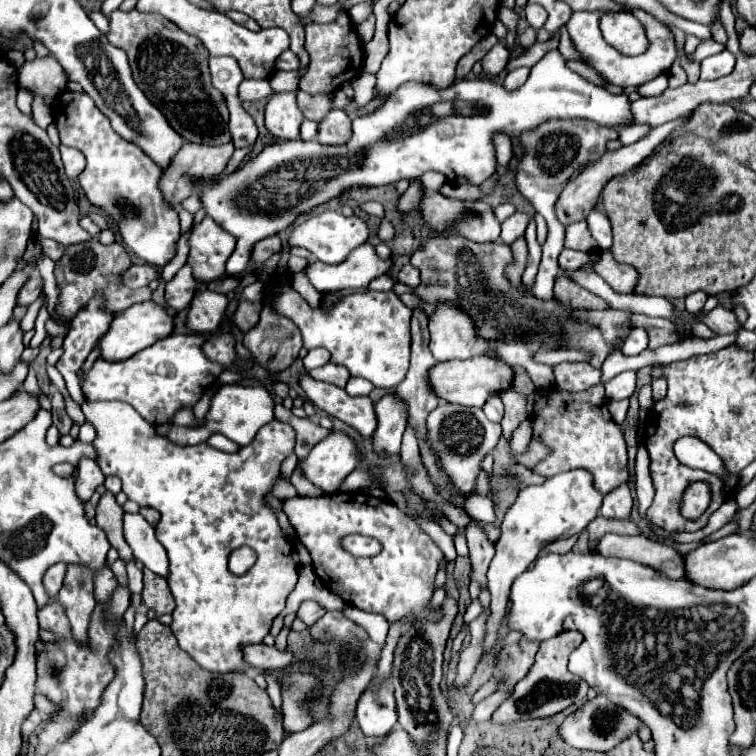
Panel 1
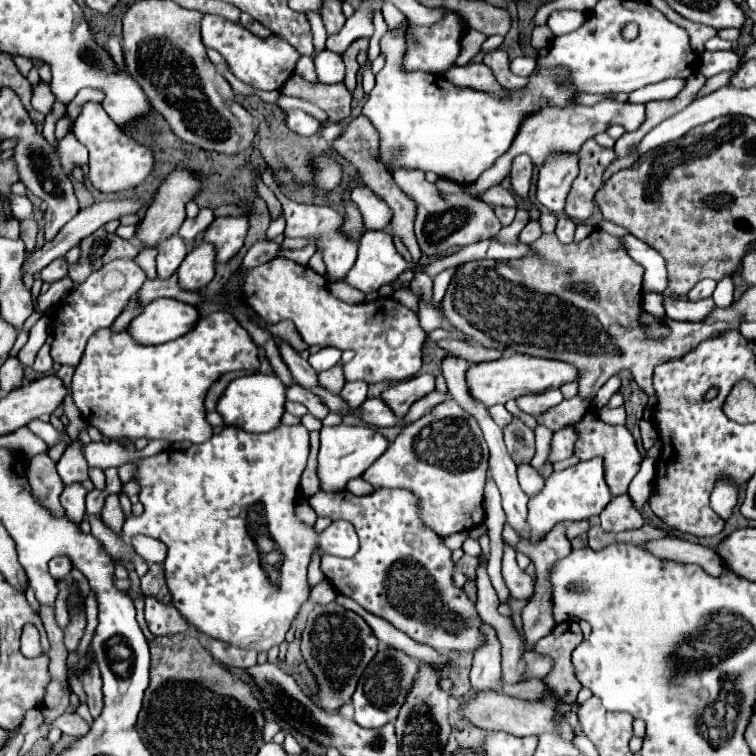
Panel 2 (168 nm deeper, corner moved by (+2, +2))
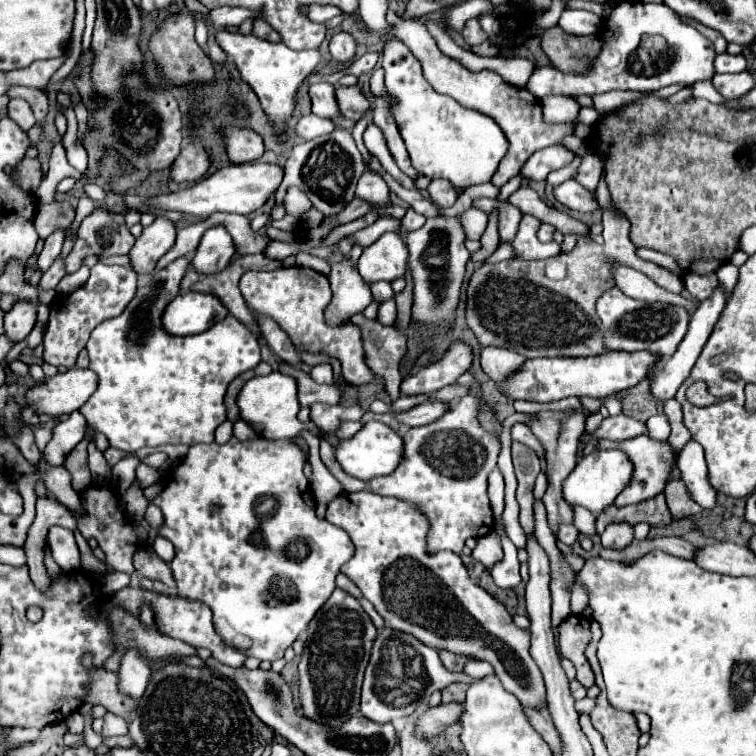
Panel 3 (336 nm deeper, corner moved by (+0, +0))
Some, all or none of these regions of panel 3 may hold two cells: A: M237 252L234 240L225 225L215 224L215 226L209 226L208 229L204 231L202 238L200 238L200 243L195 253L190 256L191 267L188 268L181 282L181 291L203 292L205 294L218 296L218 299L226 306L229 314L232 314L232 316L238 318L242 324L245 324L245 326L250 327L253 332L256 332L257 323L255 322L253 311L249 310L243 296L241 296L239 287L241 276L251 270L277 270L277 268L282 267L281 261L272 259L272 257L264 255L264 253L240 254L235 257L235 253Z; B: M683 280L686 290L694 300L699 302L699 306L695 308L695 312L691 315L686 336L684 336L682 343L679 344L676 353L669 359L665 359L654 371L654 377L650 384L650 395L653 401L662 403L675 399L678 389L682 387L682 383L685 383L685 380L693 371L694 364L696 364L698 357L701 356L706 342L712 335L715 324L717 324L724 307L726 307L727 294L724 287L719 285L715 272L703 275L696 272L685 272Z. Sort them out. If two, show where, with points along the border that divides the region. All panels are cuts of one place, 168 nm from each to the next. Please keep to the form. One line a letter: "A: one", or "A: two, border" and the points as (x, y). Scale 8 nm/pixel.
A: two, border (235, 257), (222, 269), (212, 273), (203, 274), (191, 267)
B: two, border (718, 284), (709, 296), (699, 302)

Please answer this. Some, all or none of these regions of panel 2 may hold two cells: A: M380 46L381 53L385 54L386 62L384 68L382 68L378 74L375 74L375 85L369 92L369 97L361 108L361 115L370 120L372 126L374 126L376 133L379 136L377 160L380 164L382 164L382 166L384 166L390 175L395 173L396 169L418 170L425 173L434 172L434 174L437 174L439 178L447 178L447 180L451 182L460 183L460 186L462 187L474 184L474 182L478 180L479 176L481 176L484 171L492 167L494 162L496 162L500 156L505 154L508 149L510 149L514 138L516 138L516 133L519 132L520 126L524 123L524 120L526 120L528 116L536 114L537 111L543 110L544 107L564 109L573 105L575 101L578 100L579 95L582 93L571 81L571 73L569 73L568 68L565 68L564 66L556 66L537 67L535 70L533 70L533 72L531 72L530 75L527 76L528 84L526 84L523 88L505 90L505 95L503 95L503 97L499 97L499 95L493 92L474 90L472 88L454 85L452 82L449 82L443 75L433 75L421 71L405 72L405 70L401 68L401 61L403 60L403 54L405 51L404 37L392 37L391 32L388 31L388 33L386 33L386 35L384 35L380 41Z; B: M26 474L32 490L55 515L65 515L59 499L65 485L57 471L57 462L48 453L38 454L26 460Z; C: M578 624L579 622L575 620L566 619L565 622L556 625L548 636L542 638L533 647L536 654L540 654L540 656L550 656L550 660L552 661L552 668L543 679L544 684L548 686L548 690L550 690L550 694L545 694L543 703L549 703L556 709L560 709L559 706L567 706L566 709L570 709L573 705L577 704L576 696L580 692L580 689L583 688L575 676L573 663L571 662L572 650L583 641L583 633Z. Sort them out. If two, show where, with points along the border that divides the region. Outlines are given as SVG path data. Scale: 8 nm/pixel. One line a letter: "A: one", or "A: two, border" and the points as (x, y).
A: one
B: one
C: one

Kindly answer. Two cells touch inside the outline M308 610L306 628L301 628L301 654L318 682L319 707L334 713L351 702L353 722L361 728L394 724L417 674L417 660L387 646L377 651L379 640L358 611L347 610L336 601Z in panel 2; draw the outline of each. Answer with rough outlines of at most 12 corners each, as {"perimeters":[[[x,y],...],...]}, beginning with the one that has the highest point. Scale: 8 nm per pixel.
{"perimeters":[[[336,601],[308,610],[301,654],[319,707],[351,701],[379,640]],[[387,646],[350,702],[364,729],[394,724],[417,660]]]}

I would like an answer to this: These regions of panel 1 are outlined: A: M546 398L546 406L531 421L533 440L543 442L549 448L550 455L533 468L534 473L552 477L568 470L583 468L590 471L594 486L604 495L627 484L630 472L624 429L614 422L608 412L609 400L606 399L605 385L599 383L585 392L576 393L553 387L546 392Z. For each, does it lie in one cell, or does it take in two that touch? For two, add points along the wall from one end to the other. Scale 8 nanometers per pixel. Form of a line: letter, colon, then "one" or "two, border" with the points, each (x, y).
A: one

